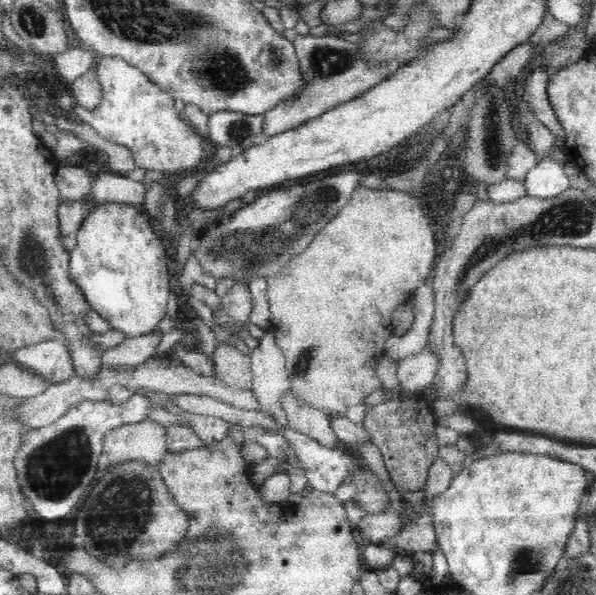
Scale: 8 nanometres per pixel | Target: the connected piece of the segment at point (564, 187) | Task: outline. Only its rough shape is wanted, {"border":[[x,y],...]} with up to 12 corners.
{"border":[[545,156],[529,171],[526,196],[551,200],[570,190],[561,163]]}

